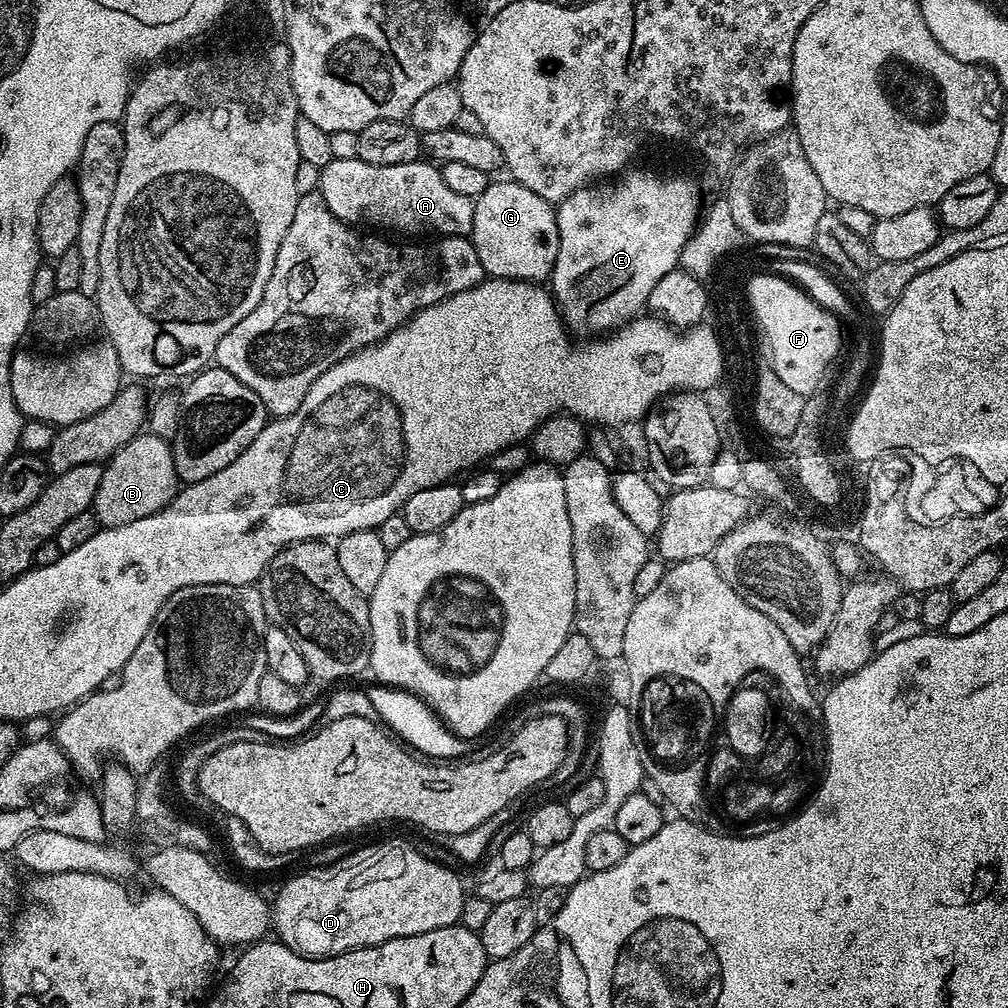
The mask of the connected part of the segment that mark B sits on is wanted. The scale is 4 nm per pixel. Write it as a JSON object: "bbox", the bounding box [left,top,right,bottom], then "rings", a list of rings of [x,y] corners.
{"bbox":[90,434,178,528],"rings":[[[139,434],[126,442],[103,465],[102,482],[90,509],[97,525],[105,528],[126,526],[138,518],[150,518],[167,506],[178,491],[174,454],[169,441],[151,434]]]}

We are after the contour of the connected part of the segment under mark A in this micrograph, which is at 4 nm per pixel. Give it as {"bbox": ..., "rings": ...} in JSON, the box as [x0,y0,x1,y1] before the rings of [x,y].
{"bbox":[318,158,474,237],"rings":[[[342,158],[341,160],[332,160],[327,166],[320,169],[320,184],[318,189],[321,198],[326,202],[330,214],[334,218],[341,220],[343,224],[349,226],[361,226],[360,224],[373,224],[376,228],[393,228],[396,232],[436,232],[437,237],[441,236],[468,236],[474,226],[474,200],[473,197],[466,194],[458,194],[455,190],[450,190],[446,182],[442,179],[439,167],[427,159],[421,158],[414,162],[402,162],[402,166],[374,166],[370,162],[362,162],[356,158]]]}

